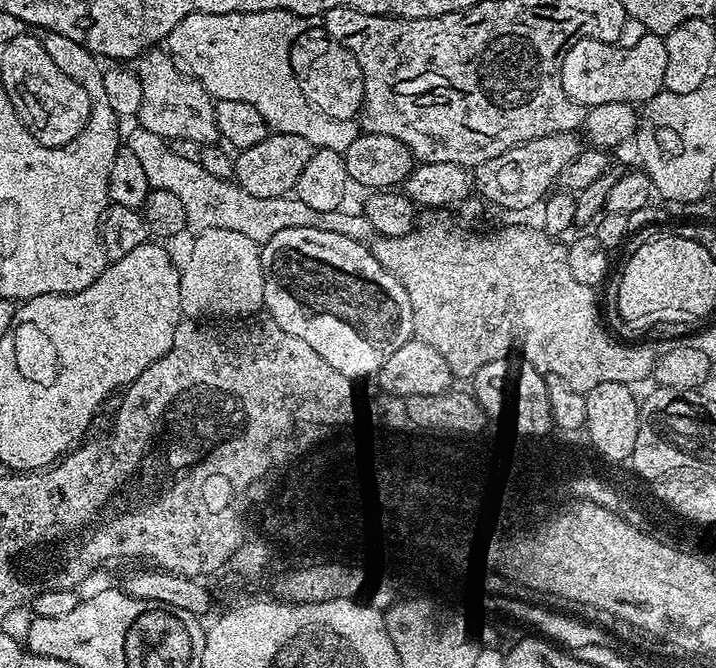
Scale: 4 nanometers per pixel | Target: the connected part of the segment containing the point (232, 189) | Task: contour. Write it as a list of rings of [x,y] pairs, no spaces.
[[[134,126],[124,138],[125,147],[137,155],[146,180],[152,187],[170,190],[178,194],[182,206],[186,209],[187,229],[193,233],[200,233],[210,228],[222,228],[242,232],[250,240],[262,246],[266,241],[286,229],[314,229],[342,234],[360,243],[371,243],[377,237],[373,223],[362,212],[346,212],[344,208],[334,211],[311,209],[306,202],[295,196],[279,196],[278,198],[256,198],[247,194],[233,181],[215,178],[207,173],[200,162],[189,161],[173,152],[169,141],[162,139],[150,130]]]

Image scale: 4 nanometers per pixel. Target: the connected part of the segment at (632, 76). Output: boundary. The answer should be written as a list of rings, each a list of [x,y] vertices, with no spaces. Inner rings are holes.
[[[644,32],[632,46],[580,39],[568,48],[560,64],[560,81],[570,99],[583,108],[606,104],[645,104],[662,89],[666,46],[659,33]]]

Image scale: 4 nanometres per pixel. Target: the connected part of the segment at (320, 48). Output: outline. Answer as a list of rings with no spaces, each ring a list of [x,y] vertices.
[[[307,27],[295,40],[291,48],[291,69],[309,104],[327,117],[348,121],[359,115],[364,102],[364,75],[353,59],[352,52],[344,44],[331,39],[323,27]]]

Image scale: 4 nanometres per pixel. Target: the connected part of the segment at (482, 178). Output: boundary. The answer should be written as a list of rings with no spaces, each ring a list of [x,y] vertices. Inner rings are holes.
[[[559,132],[534,138],[506,150],[506,154],[498,154],[498,158],[490,158],[490,162],[476,165],[475,191],[477,193],[480,191],[479,195],[489,205],[497,204],[498,207],[509,208],[512,212],[532,208],[536,203],[537,207],[553,191],[562,170],[566,170],[566,166],[570,166],[570,162],[574,162],[574,158],[578,158],[578,154],[582,151],[582,144],[579,144],[576,138],[578,138],[576,132]]]

